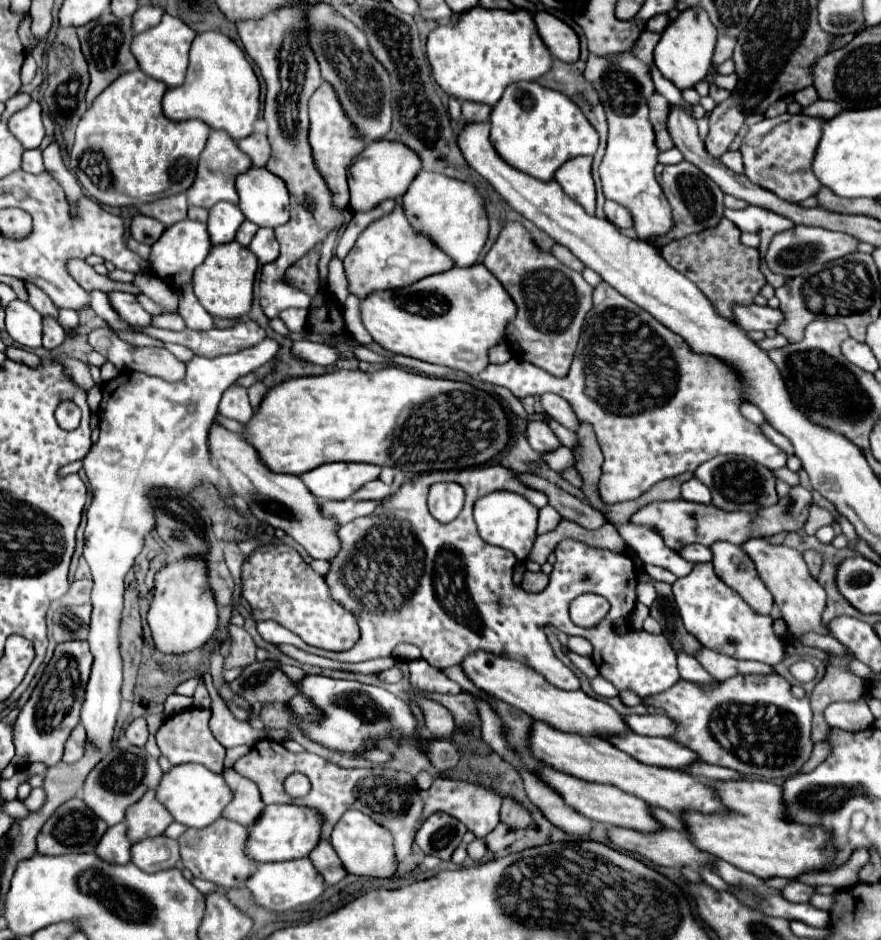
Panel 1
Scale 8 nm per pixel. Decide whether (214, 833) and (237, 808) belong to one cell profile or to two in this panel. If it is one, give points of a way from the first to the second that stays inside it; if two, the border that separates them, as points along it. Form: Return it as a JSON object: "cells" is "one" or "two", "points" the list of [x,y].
{"cells":"two","points":[[222,817],[228,818],[233,822],[238,822],[239,824],[248,827]]}

